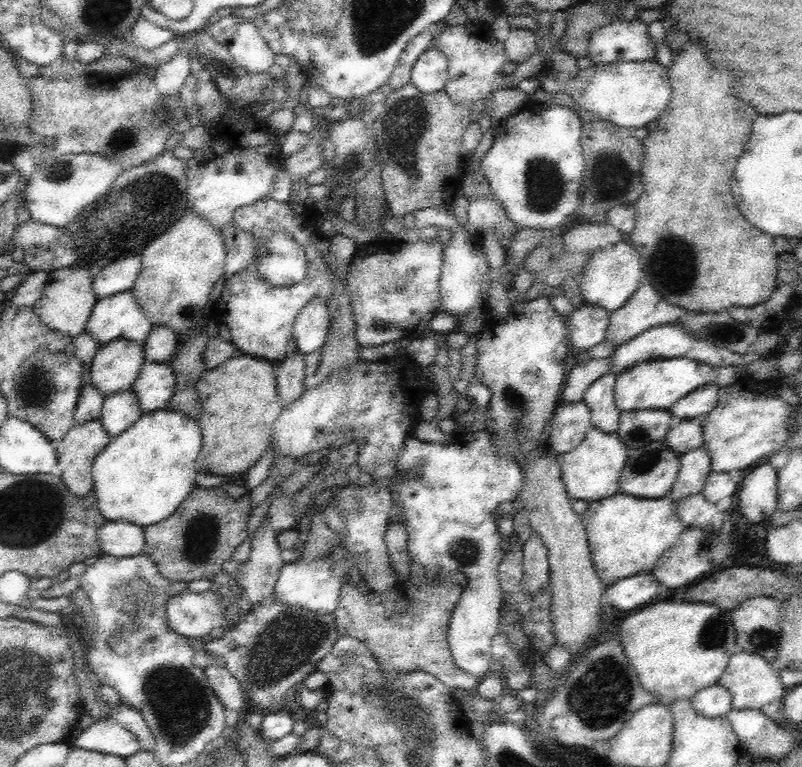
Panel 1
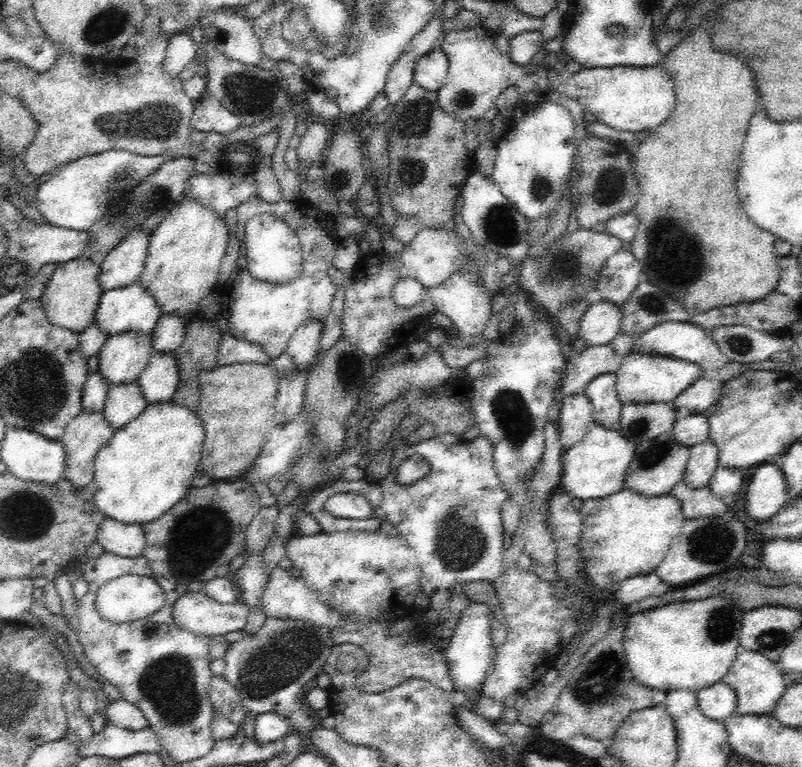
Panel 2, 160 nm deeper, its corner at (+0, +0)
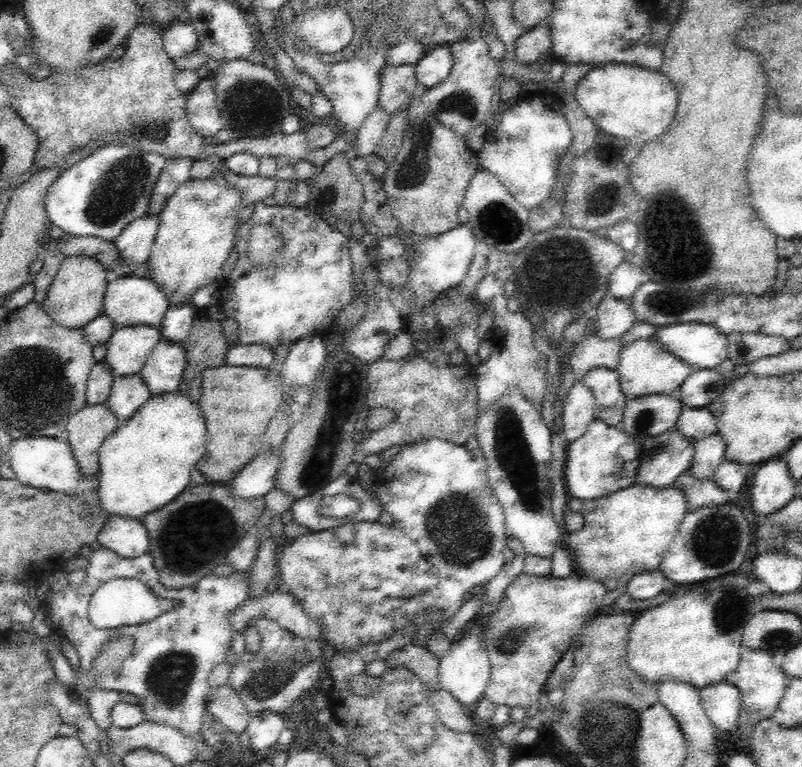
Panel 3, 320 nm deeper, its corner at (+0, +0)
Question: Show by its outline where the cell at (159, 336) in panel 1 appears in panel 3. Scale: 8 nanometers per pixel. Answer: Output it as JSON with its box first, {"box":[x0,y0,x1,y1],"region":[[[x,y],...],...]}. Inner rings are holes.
{"box":[160,303,194,343],"region":[[[169,303],[168,310],[163,316],[160,331],[162,331],[162,339],[170,341],[170,343],[181,343],[188,336],[189,330],[194,320],[194,309],[188,304],[172,304]]]}

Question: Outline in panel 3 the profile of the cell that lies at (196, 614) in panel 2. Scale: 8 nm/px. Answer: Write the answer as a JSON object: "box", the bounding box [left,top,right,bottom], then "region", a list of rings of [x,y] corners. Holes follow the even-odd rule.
{"box":[230,587,322,638],"region":[[[283,587],[246,599],[230,612],[230,625],[235,632],[242,631],[257,618],[275,620],[284,630],[302,638],[322,636],[322,625],[308,616],[302,603]]]}

